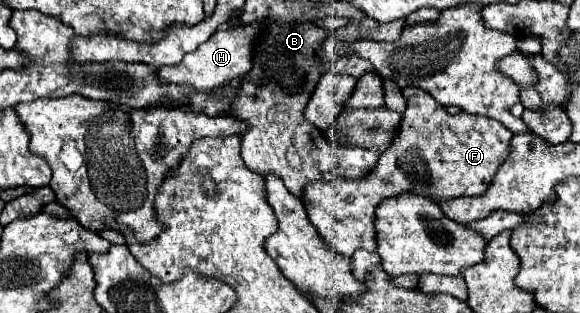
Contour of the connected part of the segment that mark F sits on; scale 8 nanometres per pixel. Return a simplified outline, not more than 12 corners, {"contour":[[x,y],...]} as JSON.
{"contour":[[402,89],[396,141],[364,179],[314,181],[306,209],[342,255],[376,251],[376,207],[479,196],[512,133]]}

